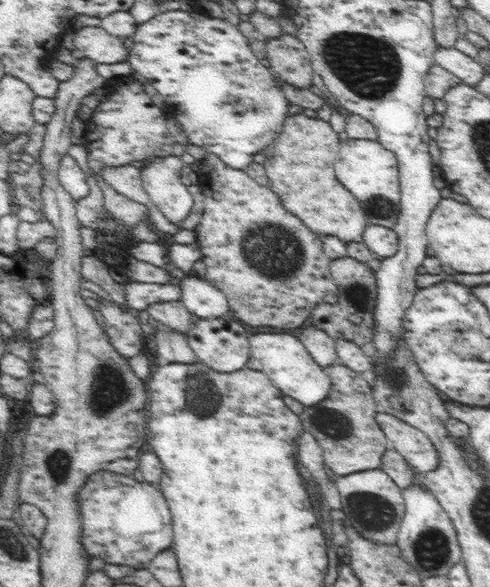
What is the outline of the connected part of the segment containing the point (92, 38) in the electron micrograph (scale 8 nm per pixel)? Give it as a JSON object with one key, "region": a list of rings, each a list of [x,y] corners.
{"region":[[[84,26],[75,31],[73,43],[75,49],[80,49],[81,54],[90,58],[96,64],[111,64],[129,59],[129,50],[122,39],[110,35],[102,26]]]}

